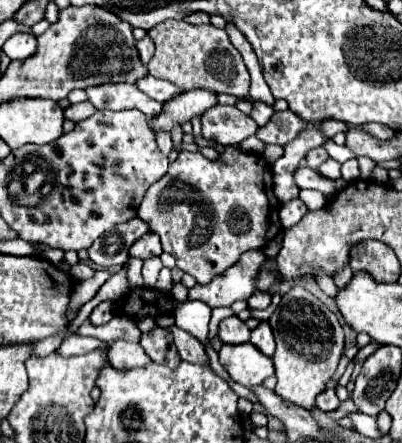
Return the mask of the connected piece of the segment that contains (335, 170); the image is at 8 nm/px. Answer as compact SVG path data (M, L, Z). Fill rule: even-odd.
M327 159L327 161L325 161L321 167L319 167L319 173L321 173L323 177L329 177L329 179L337 179L337 177L341 177L339 169L341 169L341 165L339 165L337 161L333 161L333 159Z

